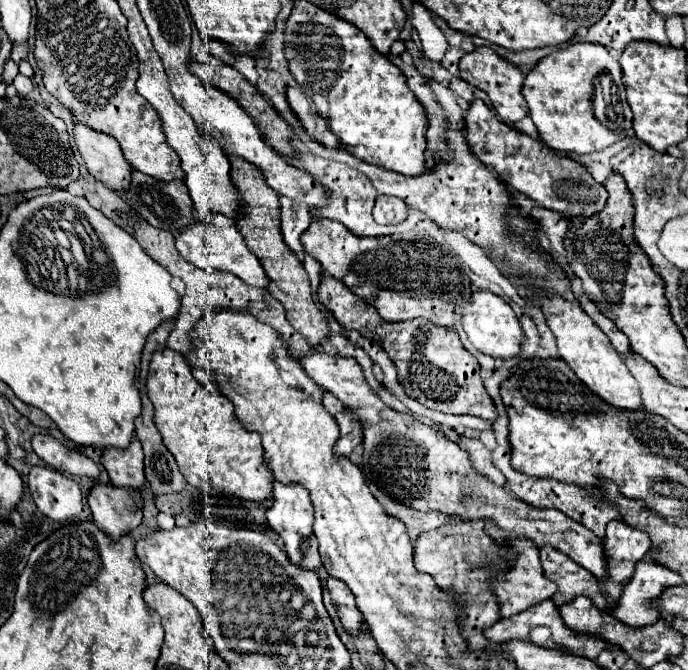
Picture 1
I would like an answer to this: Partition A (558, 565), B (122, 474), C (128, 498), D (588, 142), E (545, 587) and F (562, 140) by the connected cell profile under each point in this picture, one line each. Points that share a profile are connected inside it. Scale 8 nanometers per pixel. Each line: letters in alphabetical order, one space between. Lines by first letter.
A
B
C
D F
E

